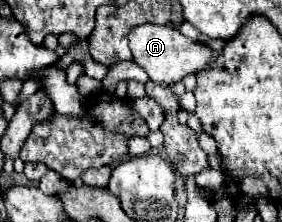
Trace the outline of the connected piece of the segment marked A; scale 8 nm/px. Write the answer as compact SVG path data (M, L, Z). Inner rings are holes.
M151 23L137 25L131 29L129 47L133 51L135 63L147 71L149 79L157 81L157 83L165 83L165 85L179 83L179 81L183 81L183 77L203 71L205 67L209 67L209 61L213 57L213 51L203 41L193 41L193 39L181 35L173 27L163 27L163 25Z

